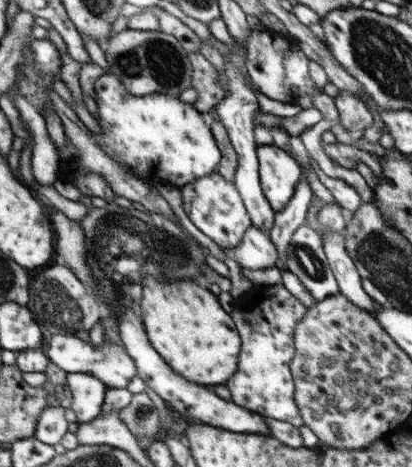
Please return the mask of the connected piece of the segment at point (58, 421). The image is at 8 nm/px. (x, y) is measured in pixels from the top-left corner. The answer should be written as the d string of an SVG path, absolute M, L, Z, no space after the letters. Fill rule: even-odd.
M66 403L58 407L48 406L40 413L34 437L47 445L57 445L67 433L69 422L65 418Z

